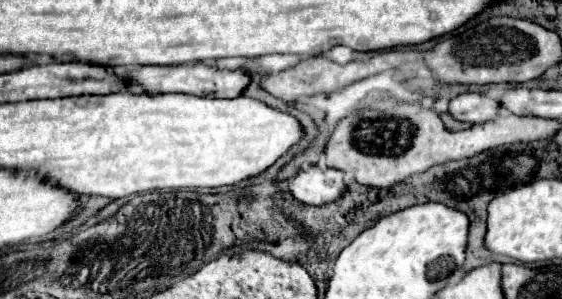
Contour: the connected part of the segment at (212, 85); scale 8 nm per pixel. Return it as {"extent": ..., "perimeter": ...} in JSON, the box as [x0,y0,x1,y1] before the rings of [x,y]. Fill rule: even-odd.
{"extent":[125,64,249,98],"perimeter":[[[181,64],[181,66],[143,66],[139,70],[131,70],[125,76],[137,84],[143,94],[153,92],[179,92],[193,96],[209,96],[209,98],[237,98],[249,84],[249,76],[243,70],[217,70],[209,64]]]}

